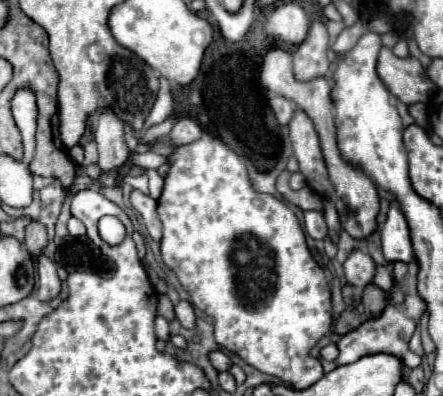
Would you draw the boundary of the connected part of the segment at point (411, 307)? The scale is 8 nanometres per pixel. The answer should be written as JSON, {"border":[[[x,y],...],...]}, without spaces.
{"border":[[[413,259],[409,263],[403,263],[403,261],[393,263],[393,287],[389,291],[389,301],[387,301],[385,309],[381,311],[381,315],[361,323],[355,331],[343,335],[337,341],[337,345],[339,345],[339,357],[335,361],[337,365],[353,363],[355,359],[361,359],[363,355],[371,355],[371,353],[399,355],[411,369],[423,365],[423,359],[419,355],[411,353],[411,349],[409,349],[409,339],[411,339],[421,315],[427,311],[427,303],[417,293],[417,273],[419,273],[417,259]]]}

